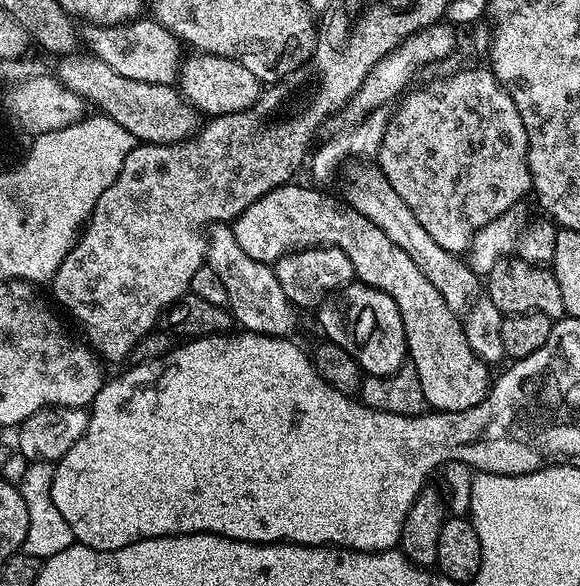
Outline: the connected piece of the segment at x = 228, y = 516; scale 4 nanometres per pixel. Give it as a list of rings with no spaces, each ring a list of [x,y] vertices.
[[[242,331],[238,334],[226,334],[224,336],[198,336],[190,339],[182,348],[177,348],[174,352],[169,352],[166,356],[161,356],[158,360],[149,360],[146,364],[137,364],[134,368],[126,370],[122,376],[117,376],[114,380],[106,379],[96,397],[93,399],[91,407],[88,409],[89,425],[85,431],[85,436],[63,454],[61,460],[56,461],[53,469],[53,481],[51,482],[51,498],[55,504],[55,510],[67,518],[67,522],[73,531],[73,539],[76,543],[94,548],[100,552],[110,552],[119,550],[123,546],[133,544],[137,540],[146,540],[156,536],[186,536],[189,532],[210,532],[216,536],[226,536],[232,540],[242,540],[252,544],[275,544],[278,542],[288,542],[290,544],[312,544],[314,546],[332,546],[335,548],[349,548],[352,552],[387,552],[396,549],[401,543],[401,531],[403,522],[407,518],[407,510],[415,502],[415,498],[430,483],[429,475],[435,468],[440,469],[446,460],[458,460],[459,458],[459,438],[463,432],[463,426],[471,423],[471,416],[461,416],[458,412],[443,412],[443,427],[439,420],[439,412],[436,410],[426,410],[422,414],[425,424],[409,424],[409,416],[403,414],[387,414],[379,410],[371,410],[368,406],[361,403],[360,399],[352,395],[335,390],[313,369],[312,359],[297,344],[292,344],[292,339],[283,336],[260,336],[258,332]]]

